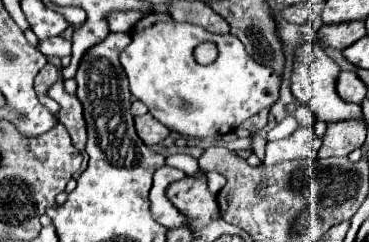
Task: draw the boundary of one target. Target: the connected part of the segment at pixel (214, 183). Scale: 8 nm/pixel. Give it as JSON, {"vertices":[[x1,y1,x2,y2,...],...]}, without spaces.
{"vertices":[[216,172,207,173,207,179,209,191,214,195,217,195,226,183,225,177]]}

